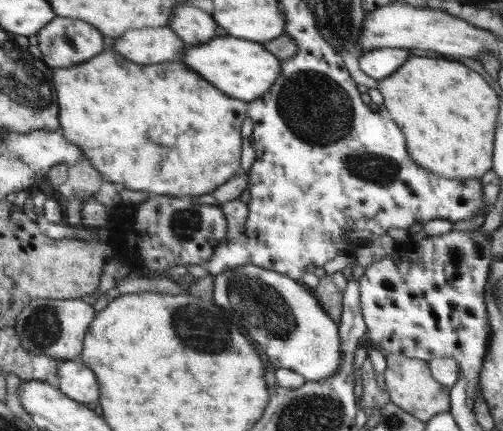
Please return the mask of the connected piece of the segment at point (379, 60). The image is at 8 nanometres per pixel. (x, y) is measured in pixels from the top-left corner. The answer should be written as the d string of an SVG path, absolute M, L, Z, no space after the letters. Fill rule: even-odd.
M380 48L359 57L359 69L378 81L397 71L411 56L407 49Z

